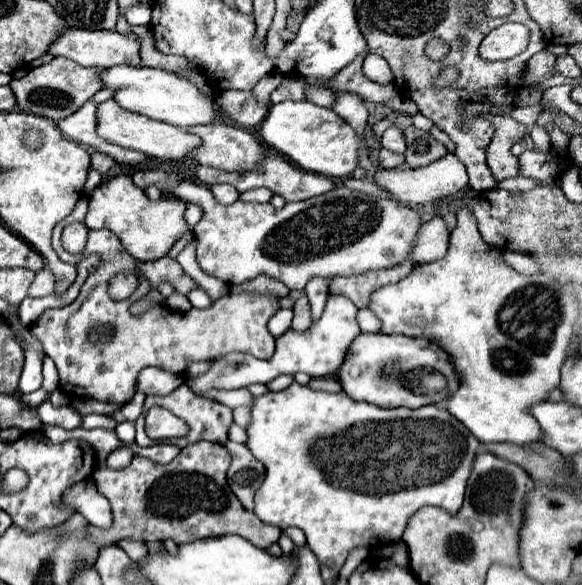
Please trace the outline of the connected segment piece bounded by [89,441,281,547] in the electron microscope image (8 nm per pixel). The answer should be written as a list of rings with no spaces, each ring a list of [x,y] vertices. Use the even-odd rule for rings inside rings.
[[[199,441],[183,449],[171,463],[157,465],[145,457],[133,457],[131,465],[113,471],[105,463],[95,469],[95,481],[101,495],[105,495],[113,509],[111,529],[89,525],[91,539],[99,547],[121,539],[131,541],[163,541],[173,539],[177,545],[191,543],[203,537],[235,533],[247,537],[251,543],[275,543],[281,535],[279,527],[267,525],[247,511],[227,485],[227,469],[231,455],[223,445]]]

